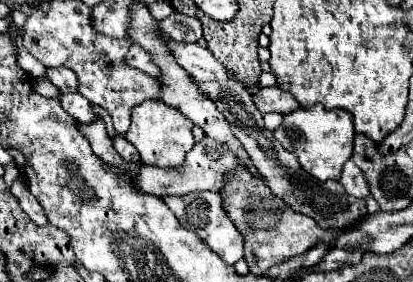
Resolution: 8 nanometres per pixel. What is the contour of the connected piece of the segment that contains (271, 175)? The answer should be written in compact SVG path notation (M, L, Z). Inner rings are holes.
M194 80L194 84L198 84L196 88L202 94L206 94L206 96L210 96L210 100L214 100L218 110L230 122L234 136L242 142L250 160L254 162L254 166L258 168L258 172L262 174L262 178L270 186L270 190L276 196L280 196L294 212L302 212L302 214L314 218L320 228L348 228L350 224L360 222L368 214L366 200L358 200L358 198L348 196L340 182L328 180L326 184L318 184L318 180L310 180L310 176L306 176L302 172L302 168L298 168L298 162L282 146L278 146L278 140L274 140L272 130L268 130L264 126L262 114L254 106L250 92L246 92L246 88L242 88L242 84L238 84L234 80L228 80L228 82L198 82L198 80Z

